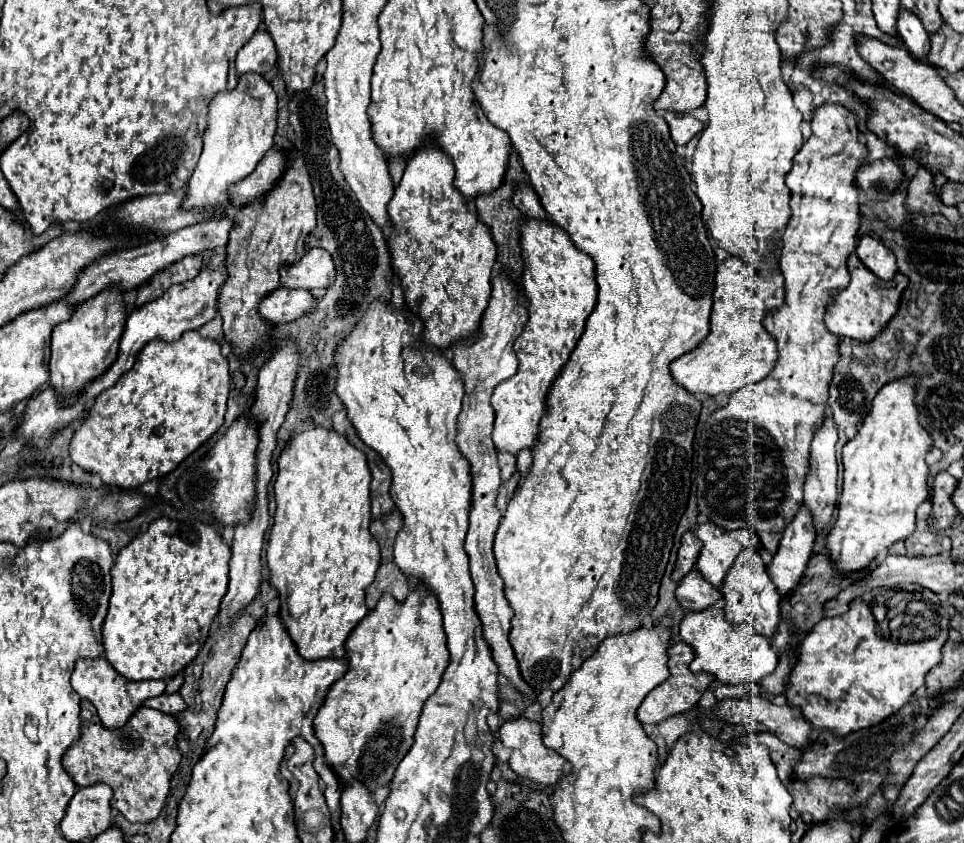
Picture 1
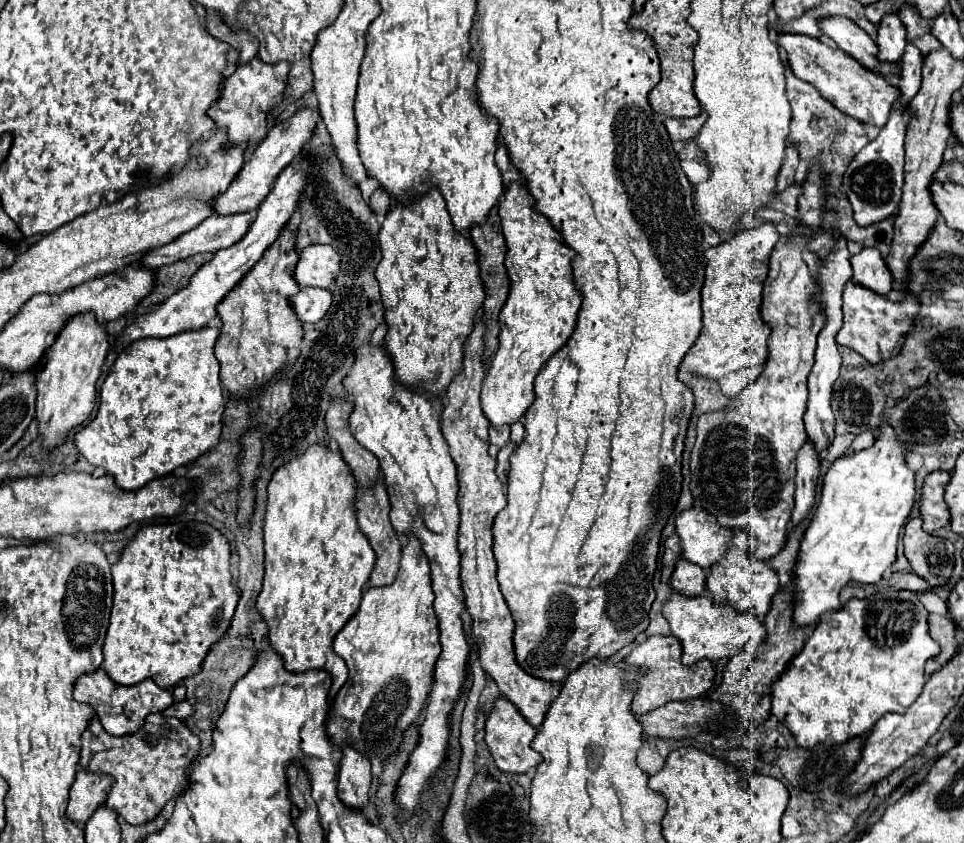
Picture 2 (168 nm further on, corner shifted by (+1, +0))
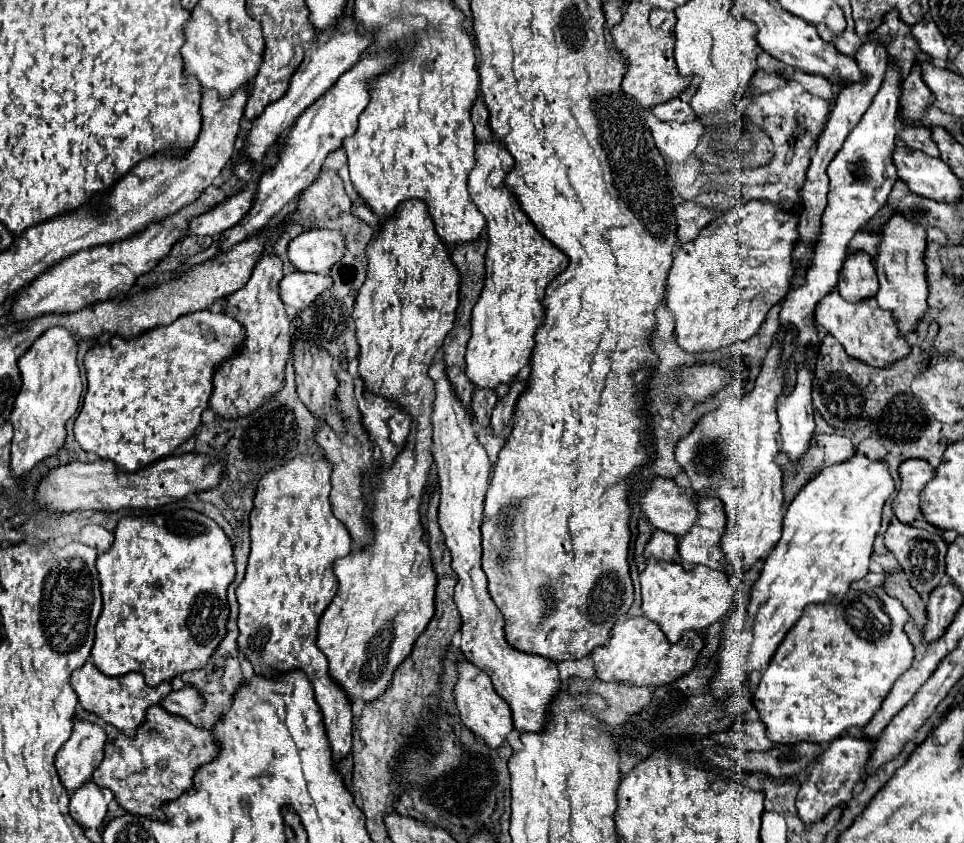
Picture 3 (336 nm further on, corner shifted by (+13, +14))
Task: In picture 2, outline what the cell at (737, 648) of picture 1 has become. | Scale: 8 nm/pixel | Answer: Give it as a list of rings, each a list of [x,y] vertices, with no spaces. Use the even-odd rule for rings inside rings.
[[[673,592],[671,600],[663,606],[663,616],[669,620],[673,636],[677,636],[683,644],[685,666],[693,666],[695,662],[707,658],[711,662],[731,658],[733,652],[741,650],[747,642],[753,642],[753,648],[759,650],[763,646],[763,622],[759,622],[749,612],[737,612],[733,606],[717,606],[709,596],[685,598],[679,592]]]

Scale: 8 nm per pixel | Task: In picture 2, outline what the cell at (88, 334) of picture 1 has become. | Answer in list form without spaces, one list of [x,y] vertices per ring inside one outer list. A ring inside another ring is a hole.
[[[77,314],[65,322],[61,332],[57,334],[53,346],[45,352],[41,362],[35,368],[37,378],[37,420],[39,420],[39,434],[43,436],[43,446],[51,448],[65,440],[67,432],[79,424],[83,424],[89,414],[95,408],[97,398],[97,380],[101,376],[101,368],[105,364],[105,358],[109,354],[109,334],[107,330],[97,322],[95,314]]]

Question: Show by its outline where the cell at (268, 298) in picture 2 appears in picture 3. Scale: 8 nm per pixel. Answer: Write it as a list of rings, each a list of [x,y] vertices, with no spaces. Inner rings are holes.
[[[261,256],[249,282],[227,296],[225,314],[235,318],[247,330],[241,352],[217,368],[213,378],[213,394],[209,408],[221,418],[243,418],[255,412],[265,400],[277,396],[285,380],[285,364],[291,352],[291,320],[279,298],[279,280],[283,278],[283,262],[275,256]]]

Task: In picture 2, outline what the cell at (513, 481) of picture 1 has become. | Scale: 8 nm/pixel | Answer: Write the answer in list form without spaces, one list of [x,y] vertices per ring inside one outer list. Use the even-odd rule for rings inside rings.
[[[509,442],[505,448],[501,448],[499,450],[499,454],[497,454],[497,476],[499,476],[499,480],[505,484],[505,480],[507,480],[507,472],[509,472],[509,468],[511,468],[511,464],[509,464],[509,456],[515,452],[515,444],[513,442]]]

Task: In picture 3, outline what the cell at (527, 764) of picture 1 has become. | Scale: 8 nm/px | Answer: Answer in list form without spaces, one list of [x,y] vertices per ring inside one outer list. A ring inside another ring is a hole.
[[[459,660],[457,662],[457,682],[453,686],[453,698],[461,716],[461,722],[479,738],[485,740],[487,746],[499,748],[507,734],[513,732],[513,720],[511,720],[511,708],[509,704],[495,692],[491,678],[487,676],[487,672],[483,672],[481,668],[473,666],[469,660]]]

